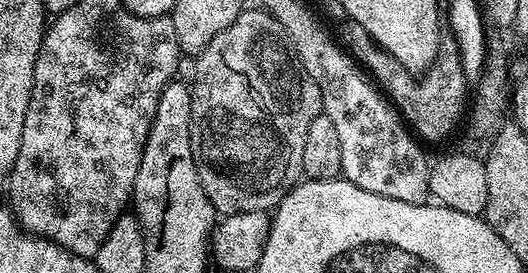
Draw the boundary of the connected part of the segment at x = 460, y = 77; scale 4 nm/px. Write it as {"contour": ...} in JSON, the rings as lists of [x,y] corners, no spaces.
{"contour":[[[349,20],[343,23],[340,42],[346,53],[377,83],[394,109],[402,115],[407,127],[419,139],[427,138],[430,142],[442,142],[457,126],[459,129],[468,110],[468,94],[466,98],[468,81],[462,71],[461,54],[454,37],[443,37],[441,44],[438,45],[437,61],[425,76],[417,78],[403,68],[395,58],[391,58],[390,53],[374,41],[373,36],[364,32],[364,28],[360,28],[360,24]]]}

